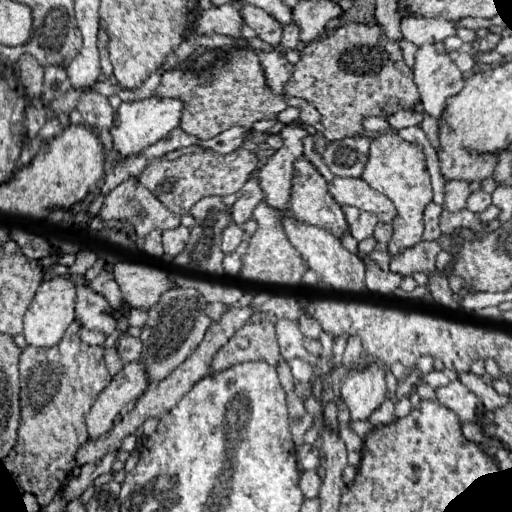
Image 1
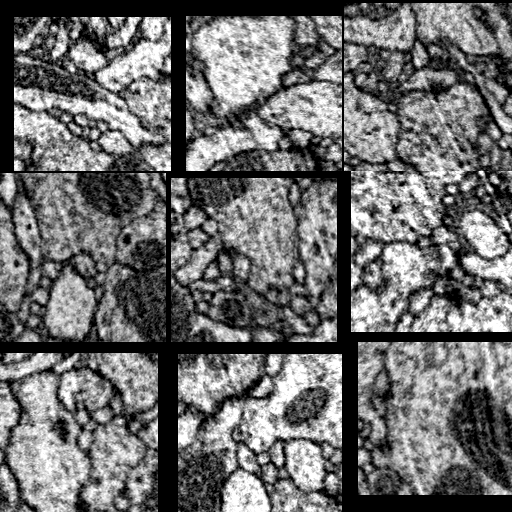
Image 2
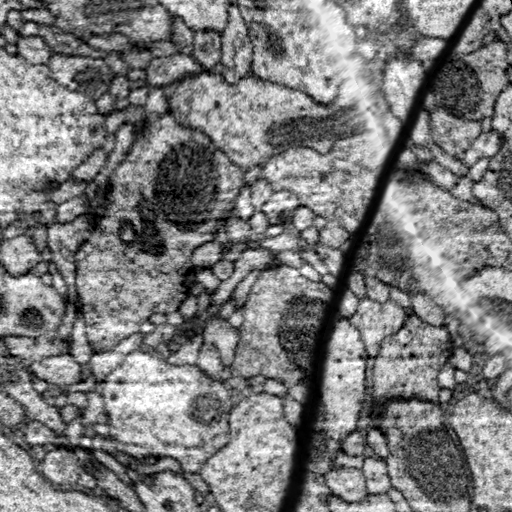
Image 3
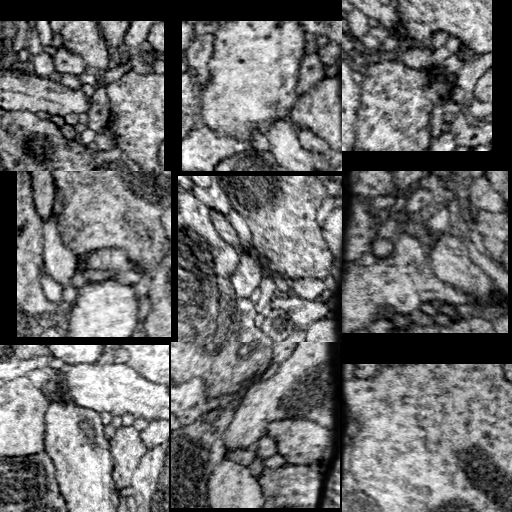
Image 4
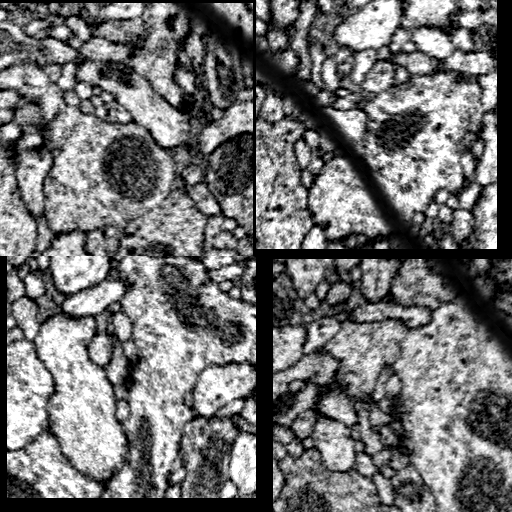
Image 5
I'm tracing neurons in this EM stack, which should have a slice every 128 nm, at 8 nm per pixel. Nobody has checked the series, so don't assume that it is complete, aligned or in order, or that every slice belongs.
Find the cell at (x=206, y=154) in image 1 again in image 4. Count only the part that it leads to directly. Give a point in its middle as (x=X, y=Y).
(x=196, y=242)

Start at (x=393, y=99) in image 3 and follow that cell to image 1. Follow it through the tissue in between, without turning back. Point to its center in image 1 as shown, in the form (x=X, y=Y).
(x=137, y=126)

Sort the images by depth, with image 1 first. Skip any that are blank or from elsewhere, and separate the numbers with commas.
1, 5, 2, 4, 3

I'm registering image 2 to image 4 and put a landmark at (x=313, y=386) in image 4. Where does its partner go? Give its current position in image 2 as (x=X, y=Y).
(x=305, y=406)

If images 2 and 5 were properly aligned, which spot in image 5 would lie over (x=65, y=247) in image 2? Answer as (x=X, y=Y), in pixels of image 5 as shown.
(x=69, y=225)

